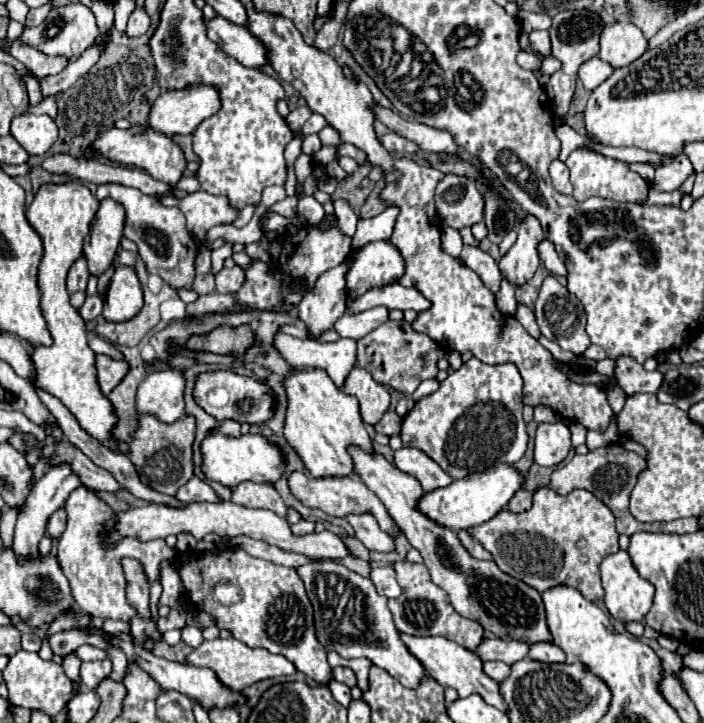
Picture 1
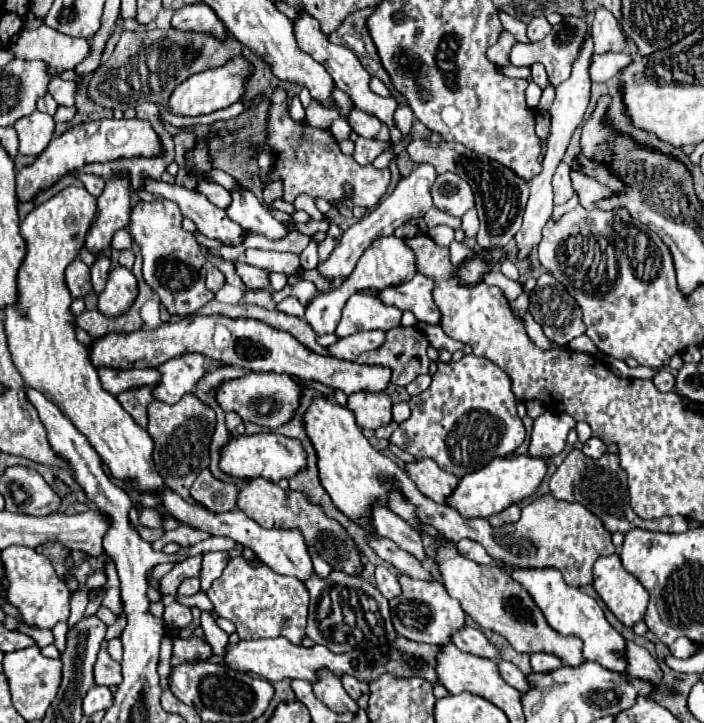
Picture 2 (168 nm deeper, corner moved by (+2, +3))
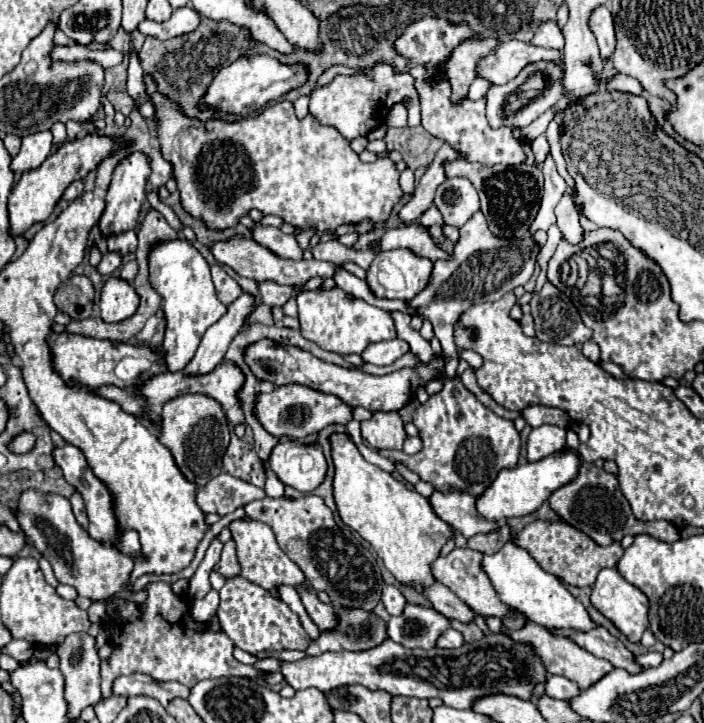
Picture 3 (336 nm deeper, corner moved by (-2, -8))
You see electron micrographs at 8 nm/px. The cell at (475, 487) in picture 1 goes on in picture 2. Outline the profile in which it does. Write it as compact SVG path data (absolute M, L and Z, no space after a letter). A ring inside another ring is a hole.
M530 455L496 457L484 469L462 477L462 481L456 487L456 491L452 493L452 497L448 497L448 505L454 507L456 511L460 511L460 515L464 515L464 517L488 519L490 515L496 515L496 513L504 511L506 507L532 497L538 491L546 471L548 471L548 463L542 457L530 457Z

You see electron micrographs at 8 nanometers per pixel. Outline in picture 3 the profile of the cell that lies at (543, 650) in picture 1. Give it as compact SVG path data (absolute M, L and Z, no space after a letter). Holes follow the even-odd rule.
M548 676L544 688L548 696L560 698L560 700L570 700L572 696L580 694L580 688L576 688L576 684L572 684L572 680L564 676Z

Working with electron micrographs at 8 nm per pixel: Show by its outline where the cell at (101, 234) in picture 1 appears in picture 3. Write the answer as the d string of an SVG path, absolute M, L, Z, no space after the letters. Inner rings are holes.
M140 152L132 154L130 158L124 158L118 168L112 174L112 182L106 194L106 210L98 222L100 232L108 238L112 234L122 234L128 230L134 230L138 226L138 216L142 210L142 204L146 202L146 180L150 174L150 166L148 166L148 158Z

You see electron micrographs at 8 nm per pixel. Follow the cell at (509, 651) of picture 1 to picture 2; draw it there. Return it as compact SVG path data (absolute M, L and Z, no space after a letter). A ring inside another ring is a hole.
M460 627L456 633L452 633L452 643L466 653L478 655L478 657L488 657L488 659L498 659L496 647L486 639L486 635L474 627Z

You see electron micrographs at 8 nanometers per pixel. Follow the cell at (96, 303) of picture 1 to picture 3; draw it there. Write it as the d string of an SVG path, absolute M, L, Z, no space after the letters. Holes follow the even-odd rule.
M106 252L106 254L102 256L102 262L98 264L98 272L100 272L100 274L112 274L116 268L120 268L120 264L122 264L120 254Z

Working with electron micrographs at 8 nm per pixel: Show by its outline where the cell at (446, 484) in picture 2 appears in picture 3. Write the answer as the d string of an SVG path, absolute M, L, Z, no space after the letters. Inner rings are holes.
M434 490L432 496L428 498L436 516L448 522L450 526L454 526L454 530L466 538L498 528L496 522L488 522L476 512L474 500L476 498L472 494L460 490L452 490L452 492Z

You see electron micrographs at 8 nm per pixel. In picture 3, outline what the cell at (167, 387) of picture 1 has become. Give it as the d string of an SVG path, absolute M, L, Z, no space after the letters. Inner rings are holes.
M242 294L238 300L234 300L228 306L228 312L206 330L194 358L182 370L186 376L210 374L222 362L228 350L228 344L232 342L232 338L238 334L238 330L244 326L246 318L254 310L252 302L254 302L252 296Z

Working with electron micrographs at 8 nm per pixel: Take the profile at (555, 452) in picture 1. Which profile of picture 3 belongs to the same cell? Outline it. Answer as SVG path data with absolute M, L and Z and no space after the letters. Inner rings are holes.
M544 424L540 428L534 428L528 436L528 460L530 462L562 452L564 448L566 448L566 430L560 426Z

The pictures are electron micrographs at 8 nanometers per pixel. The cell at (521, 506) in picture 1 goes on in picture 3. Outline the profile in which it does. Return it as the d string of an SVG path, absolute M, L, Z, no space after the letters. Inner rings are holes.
M500 524L498 530L468 538L468 548L478 550L482 554L492 554L492 552L498 552L510 540L510 534L512 534L512 528L508 524Z

